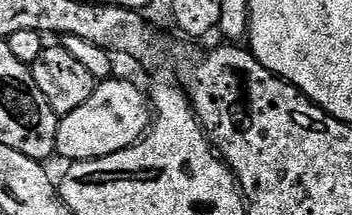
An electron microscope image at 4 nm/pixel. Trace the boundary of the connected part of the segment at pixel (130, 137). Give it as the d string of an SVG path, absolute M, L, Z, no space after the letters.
M119 78L101 80L94 94L90 94L90 98L86 98L78 110L70 110L70 114L60 117L56 156L64 159L64 162L75 162L101 160L103 156L118 154L143 140L153 120L149 97L138 85Z

